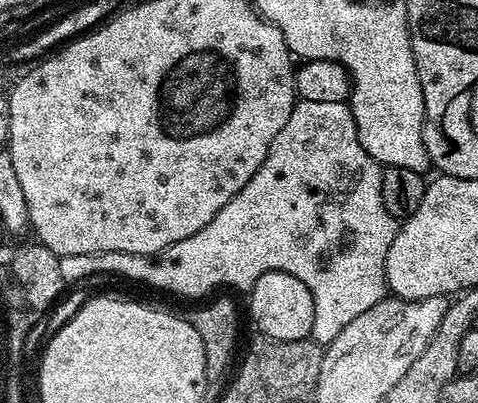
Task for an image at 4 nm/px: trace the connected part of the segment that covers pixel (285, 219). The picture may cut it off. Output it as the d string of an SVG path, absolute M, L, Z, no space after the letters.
M298 100L294 104L287 123L283 123L283 131L279 131L279 135L275 135L275 139L271 143L271 151L267 151L267 159L263 159L259 171L255 171L255 175L251 175L247 187L243 187L243 191L239 191L239 195L235 195L235 199L231 199L231 203L227 203L227 207L223 207L219 211L219 215L215 215L215 219L211 219L211 223L207 223L207 227L203 227L203 231L199 231L187 239L179 239L179 243L171 243L171 247L153 253L150 257L119 251L65 256L61 258L60 270L65 281L71 285L91 274L105 273L107 275L122 275L125 279L150 285L153 289L162 289L165 293L178 293L181 297L201 297L204 293L211 292L216 285L230 285L233 289L248 291L253 288L259 275L263 275L267 271L283 271L287 275L295 275L295 279L299 279L299 283L303 283L303 287L307 287L307 291L311 291L311 299L315 303L315 323L311 337L318 345L324 347L333 342L335 335L339 335L339 331L343 331L343 327L347 327L347 323L351 323L357 316L363 315L363 311L371 311L371 307L375 307L375 303L385 300L387 296L385 283L387 251L391 247L391 243L395 243L399 221L398 218L391 215L391 211L387 211L387 207L383 207L381 171L382 166L379 162L371 155L367 155L367 151L359 143L353 111L346 102L311 103L310 101Z

